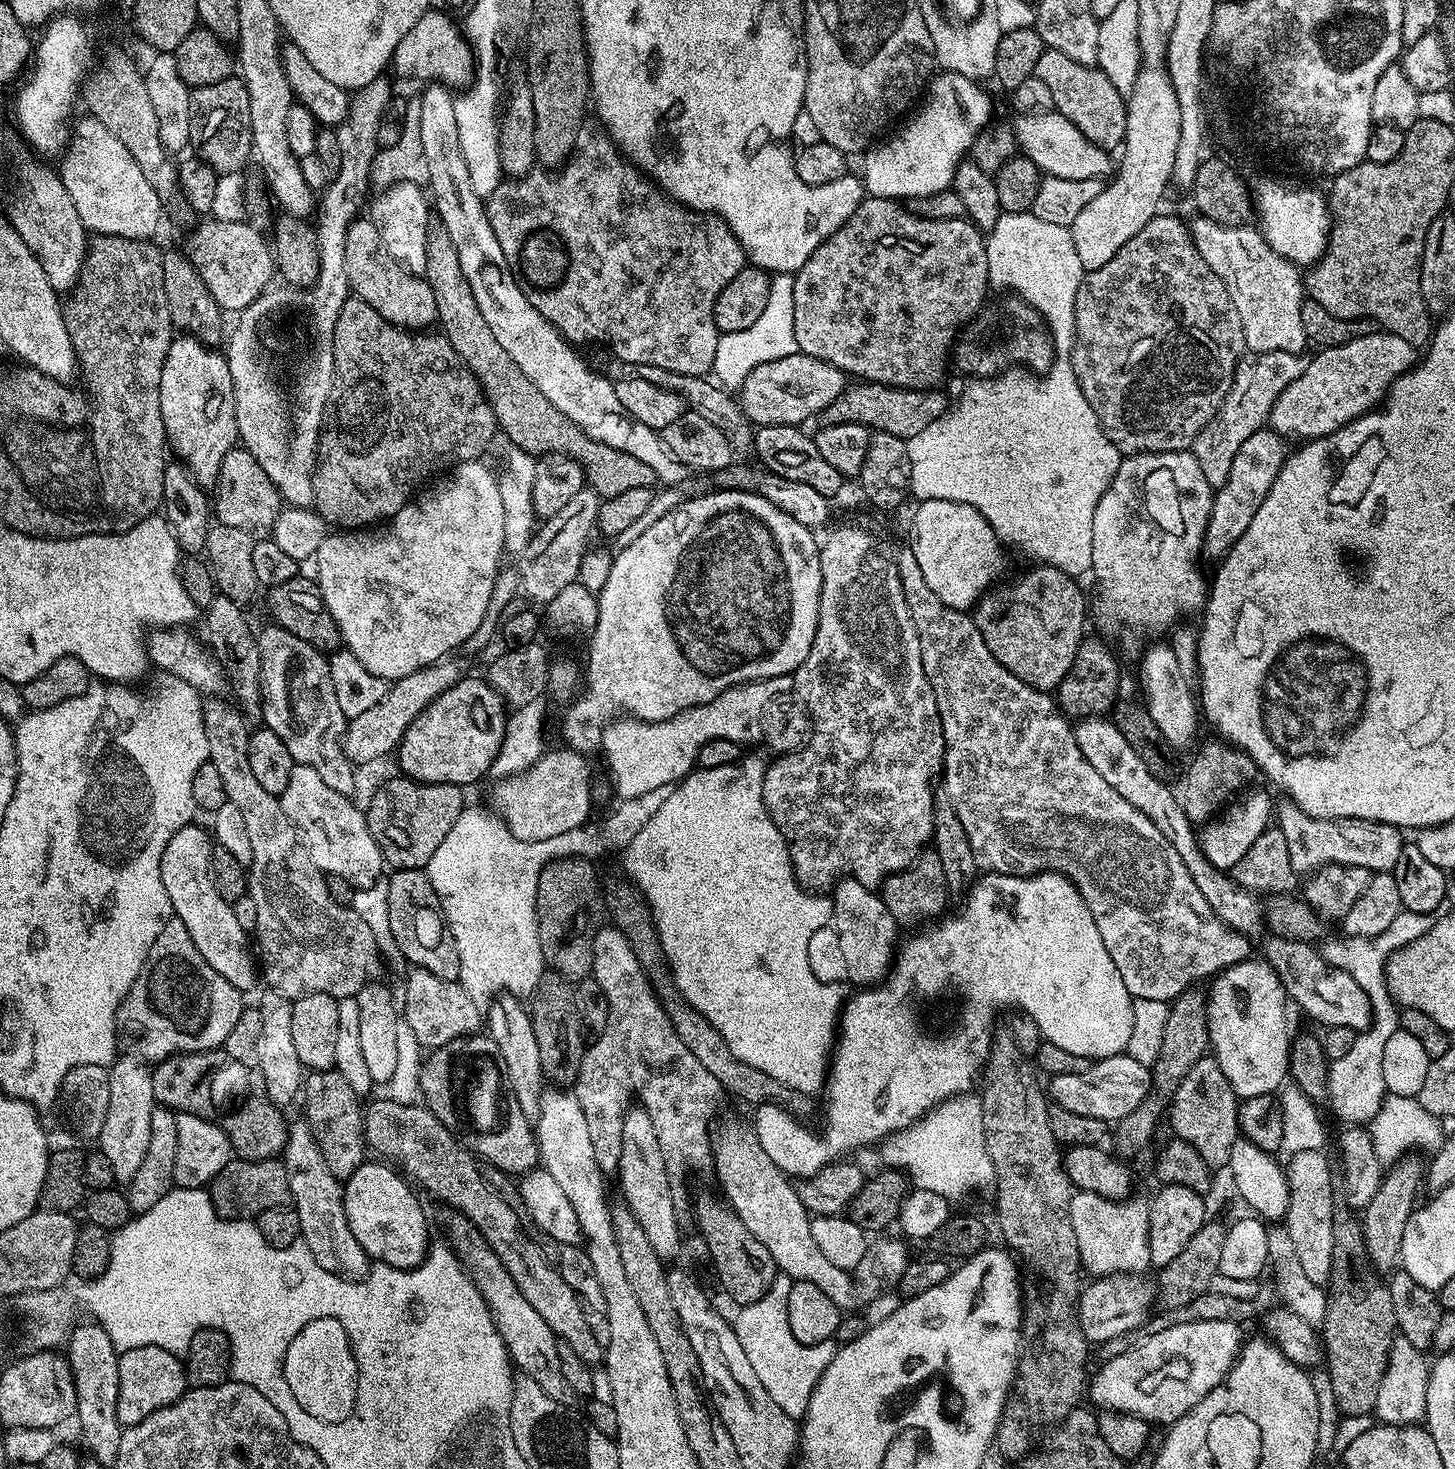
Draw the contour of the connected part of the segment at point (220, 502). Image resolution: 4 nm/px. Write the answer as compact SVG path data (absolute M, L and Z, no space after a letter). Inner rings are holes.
M243 446L232 448L222 460L222 466L218 470L214 489L215 519L221 524L235 528L268 530L278 518L281 507L280 492L266 474L266 470L258 466L256 459Z

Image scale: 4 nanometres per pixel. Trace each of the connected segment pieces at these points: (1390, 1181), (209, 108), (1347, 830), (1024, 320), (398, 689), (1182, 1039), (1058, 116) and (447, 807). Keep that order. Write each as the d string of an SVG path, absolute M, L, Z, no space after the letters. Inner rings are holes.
M1409 1154L1397 1160L1384 1173L1384 1181L1378 1186L1378 1194L1370 1198L1370 1202L1362 1210L1364 1225L1364 1241L1372 1263L1377 1266L1396 1264L1402 1250L1402 1234L1406 1230L1406 1222L1412 1217L1417 1207L1416 1191L1426 1176L1426 1160L1423 1155Z
M233 74L222 78L222 82L210 82L210 86L202 86L201 88L191 89L192 97L190 98L190 144L194 149L196 147L195 155L199 159L204 160L210 165L211 168L217 174L223 174L226 172L238 172L243 173L245 171L244 167L247 166L248 160L253 159L254 153L252 151L252 127L250 126L250 94L246 90L243 80L240 79L239 75Z
M1291 802L1275 809L1275 823L1286 834L1286 847L1290 850L1290 866L1297 874L1319 872L1328 864L1345 864L1355 868L1365 868L1371 872L1391 872L1398 862L1406 843L1405 833L1386 822L1374 822L1362 818L1342 818L1341 820L1319 820L1301 810Z
M1004 294L997 304L989 303L977 312L976 317L969 320L959 333L958 341L954 346L954 364L960 372L965 372L965 377L979 378L981 376L999 376L1008 368L1021 367L1037 374L1048 371L1053 360L1056 359L1056 350L1052 342L1052 333L1044 317L1029 306L1021 296Z
M445 658L436 661L435 664L427 664L424 668L420 668L414 674L406 674L406 678L395 681L389 687L386 698L382 698L382 702L377 702L371 710L358 714L358 718L348 720L344 730L344 743L342 745L346 758L352 761L353 765L372 764L375 760L383 758L387 752L395 753L400 746L400 739L406 734L406 730L410 726L410 722L414 722L414 718L418 718L418 714L422 714L422 710L426 706L430 706L430 702L434 702L434 698L438 698L446 690L450 690L450 686L454 686L462 678L460 672L460 664L456 658Z
M1189 990L1171 1001L1168 1017L1166 1018L1165 1032L1162 1034L1162 1042L1159 1052L1155 1055L1155 1063L1152 1064L1152 1088L1155 1094L1149 1094L1137 1108L1130 1110L1126 1118L1122 1118L1116 1125L1116 1144L1120 1148L1129 1148L1136 1152L1144 1148L1152 1140L1152 1134L1166 1110L1165 1098L1171 1097L1176 1087L1186 1078L1190 1066L1198 1062L1210 1048L1208 1043L1208 1001L1203 991Z
M1051 110L1045 112L1034 111L1031 114L1020 114L1015 117L1014 129L1019 151L1038 166L1044 176L1057 176L1058 178L1104 178L1113 171L1114 160L1110 157L1109 149L1099 148L1070 118L1061 112Z
M396 774L368 800L368 829L384 855L385 865L393 869L427 869L434 850L442 846L442 838L450 834L458 814L466 806L465 789L459 784L419 784L403 774Z

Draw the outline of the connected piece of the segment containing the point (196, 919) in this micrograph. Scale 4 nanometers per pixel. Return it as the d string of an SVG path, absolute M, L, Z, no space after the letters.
M191 824L183 827L182 830L175 832L163 850L162 862L159 870L162 872L162 884L166 888L167 897L170 898L173 915L180 920L186 930L190 933L190 938L194 939L199 953L206 958L206 962L218 974L230 982L232 986L241 992L247 992L256 982L258 982L258 968L250 943L250 936L244 928L237 923L231 904L226 903L225 899L218 894L214 888L213 880L209 876L209 854L212 849L212 840L207 829L202 830L198 824Z

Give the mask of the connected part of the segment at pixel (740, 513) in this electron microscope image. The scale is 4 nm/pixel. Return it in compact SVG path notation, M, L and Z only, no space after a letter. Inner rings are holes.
M715 490L708 492L705 496L696 496L693 500L685 499L670 514L658 518L642 538L634 538L634 542L623 545L620 553L612 560L612 565L608 568L608 577L604 580L604 585L598 589L599 604L597 606L597 624L590 634L592 639L592 653L588 656L588 668L586 664L586 680L596 684L592 688L589 696L573 699L567 705L568 713L564 716L564 740L567 747L576 752L592 754L596 747L604 744L604 730L610 723L612 711L616 708L616 692L608 684L620 684L620 708L621 713L629 717L654 721L669 720L675 716L678 708L676 699L680 692L672 688L671 672L680 676L685 672L684 680L692 684L692 704L708 704L718 694L722 694L727 688L737 688L740 684L749 684L751 680L765 680L775 676L792 676L797 668L806 662L810 654L810 646L814 642L814 634L818 630L818 606L820 605L820 595L822 594L822 566L820 565L821 545L816 544L813 529L802 526L790 514L778 510L766 498L762 498L754 492L742 492L739 490ZM664 660L673 660L676 665L671 668L664 664Z

